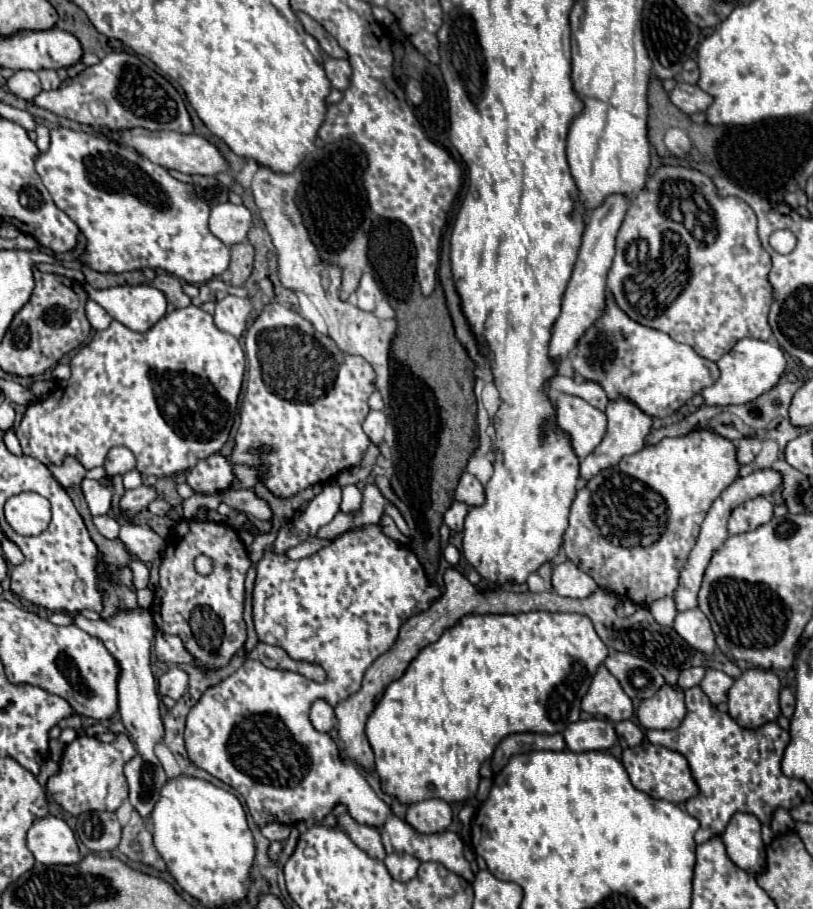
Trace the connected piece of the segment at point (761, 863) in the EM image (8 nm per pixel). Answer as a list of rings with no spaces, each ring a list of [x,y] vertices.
[[[734,814],[722,834],[726,852],[738,868],[758,874],[766,868],[766,848],[760,836],[760,822],[752,814]]]

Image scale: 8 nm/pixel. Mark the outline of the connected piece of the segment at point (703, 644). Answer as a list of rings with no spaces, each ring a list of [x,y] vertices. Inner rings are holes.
[[[698,608],[680,612],[676,616],[674,630],[698,652],[712,654],[716,650],[716,642],[714,642],[714,634],[710,630],[710,622],[706,620],[706,616]]]

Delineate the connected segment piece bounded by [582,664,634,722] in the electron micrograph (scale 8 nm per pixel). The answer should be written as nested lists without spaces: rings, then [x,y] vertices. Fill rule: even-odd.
[[[602,664],[590,684],[588,694],[582,698],[582,710],[590,716],[620,722],[632,716],[634,706],[632,700],[620,688],[618,680]]]

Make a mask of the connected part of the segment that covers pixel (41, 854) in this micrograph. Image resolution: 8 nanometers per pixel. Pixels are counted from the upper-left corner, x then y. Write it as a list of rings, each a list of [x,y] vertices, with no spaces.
[[[54,816],[32,824],[28,830],[28,850],[40,864],[76,864],[80,860],[72,830],[64,820]]]

